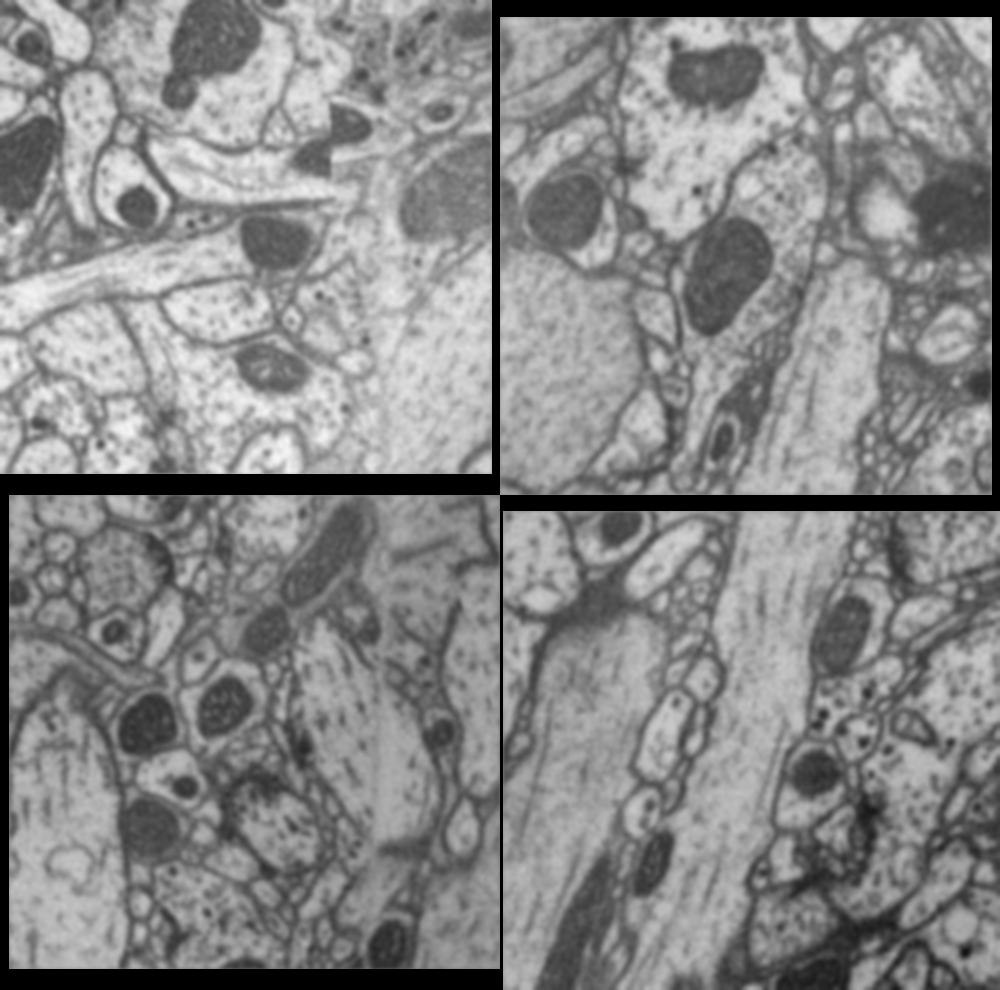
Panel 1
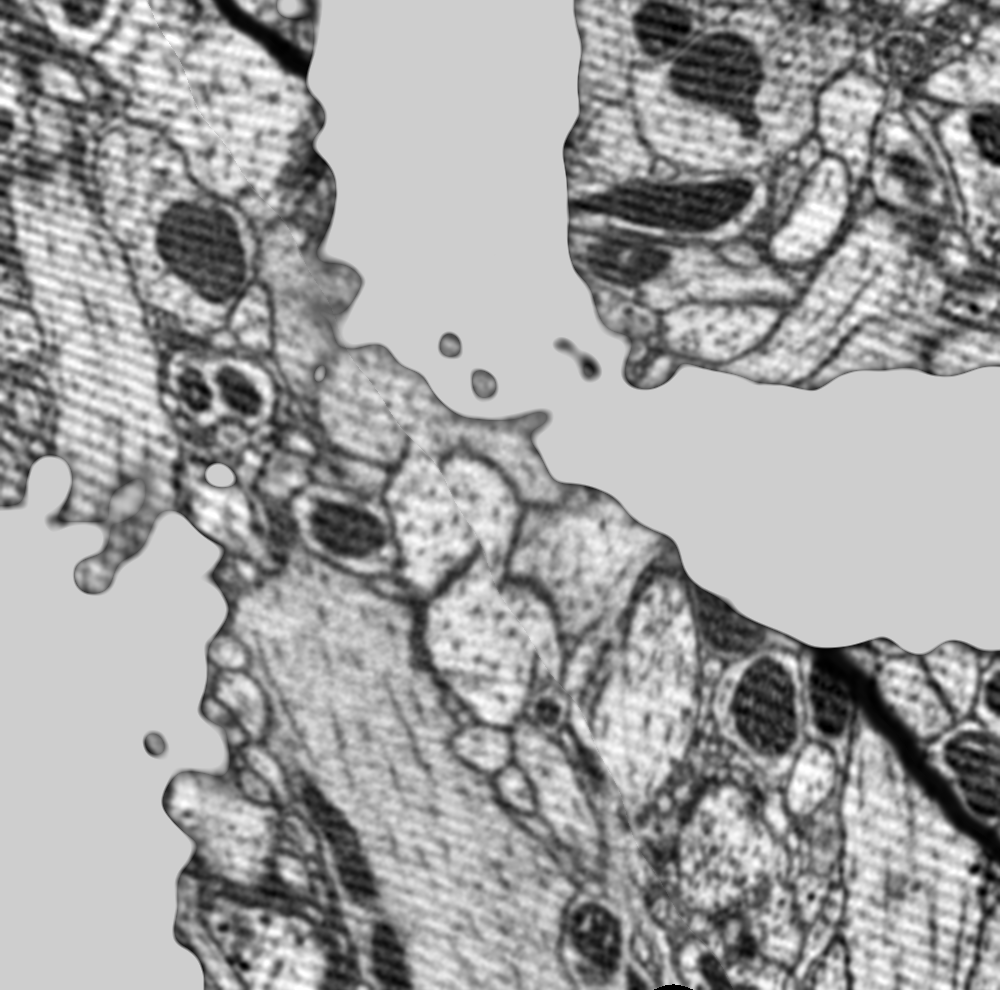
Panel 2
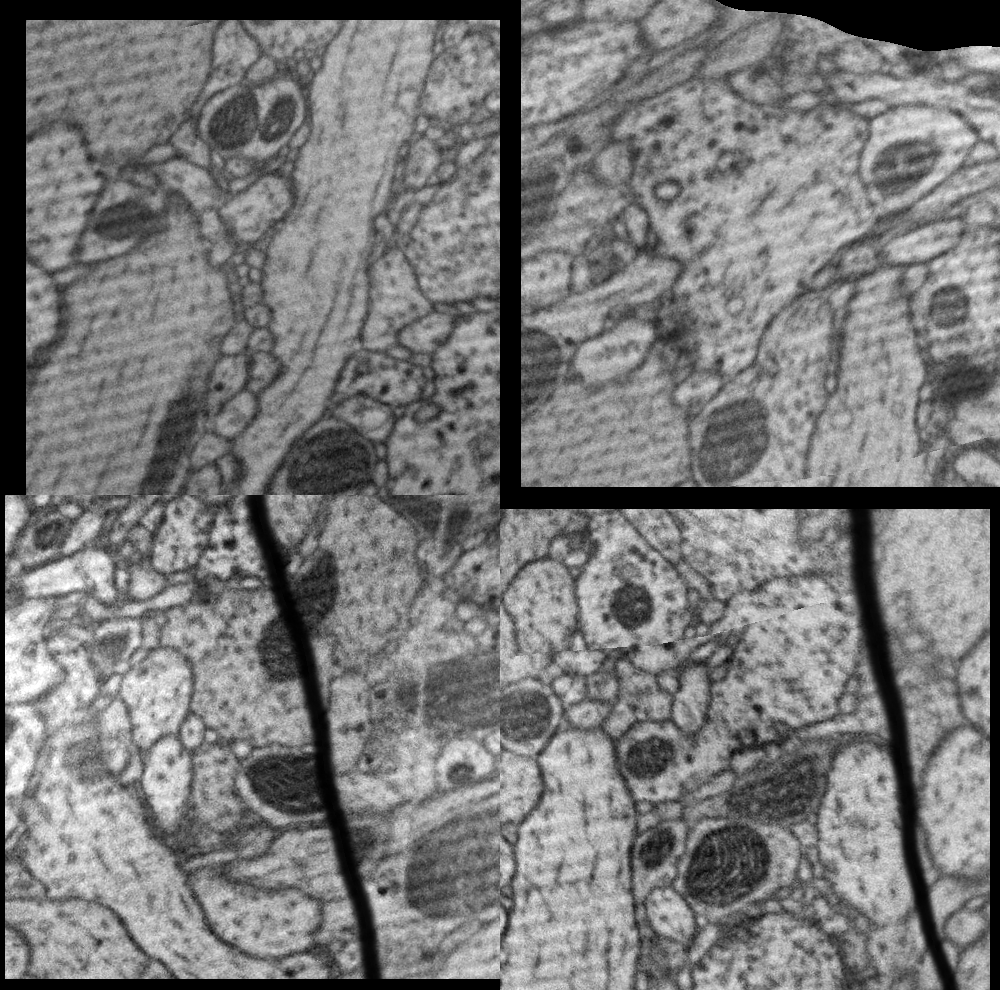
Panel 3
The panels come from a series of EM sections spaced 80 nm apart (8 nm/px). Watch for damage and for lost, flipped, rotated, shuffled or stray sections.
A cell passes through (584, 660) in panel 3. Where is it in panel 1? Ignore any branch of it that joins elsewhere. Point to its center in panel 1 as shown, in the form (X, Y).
(59, 547)

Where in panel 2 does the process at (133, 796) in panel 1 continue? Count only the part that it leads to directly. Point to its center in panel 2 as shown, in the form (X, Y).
(826, 836)

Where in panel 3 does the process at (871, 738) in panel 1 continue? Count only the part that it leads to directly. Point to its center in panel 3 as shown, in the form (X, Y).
(374, 418)

